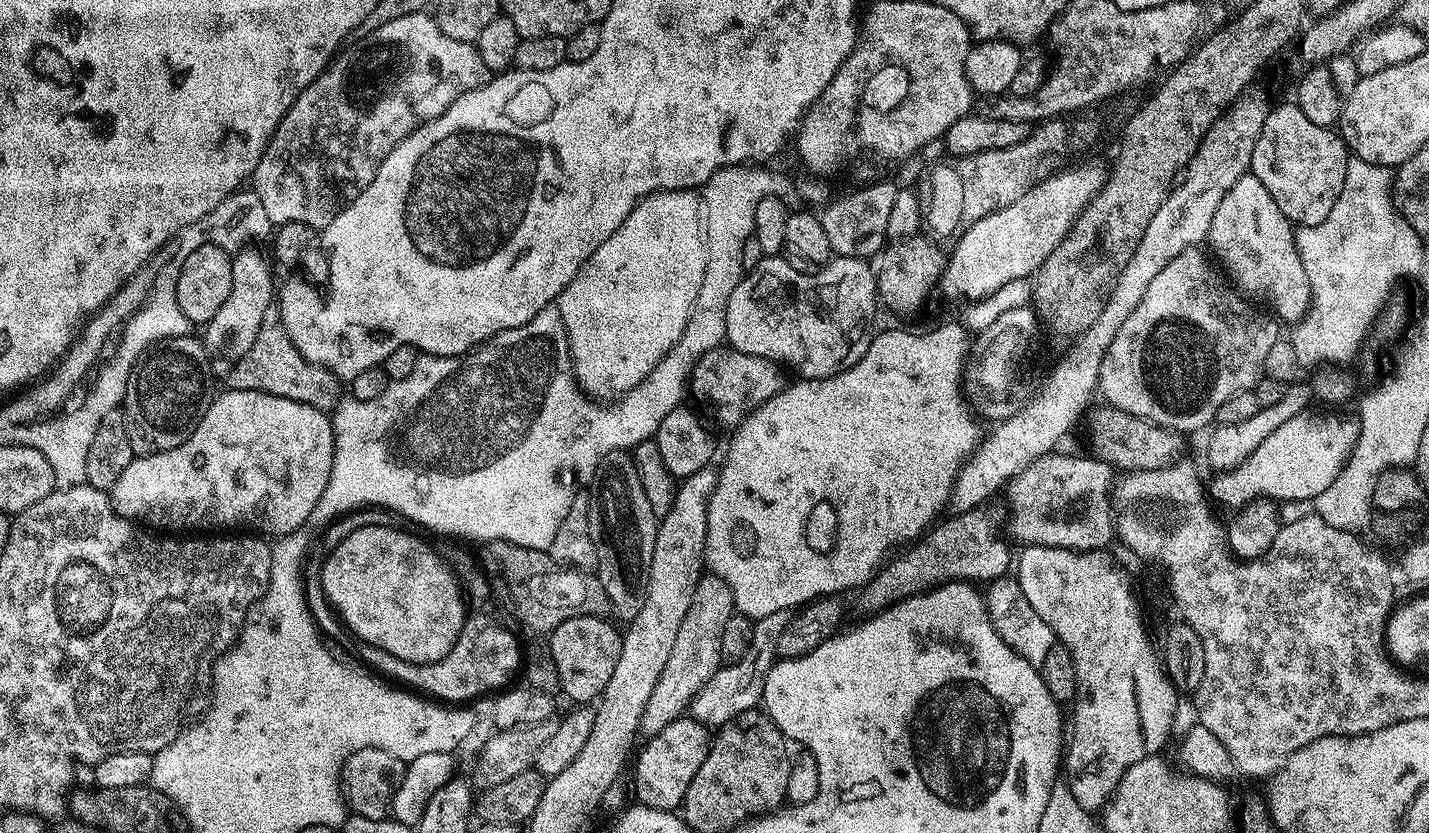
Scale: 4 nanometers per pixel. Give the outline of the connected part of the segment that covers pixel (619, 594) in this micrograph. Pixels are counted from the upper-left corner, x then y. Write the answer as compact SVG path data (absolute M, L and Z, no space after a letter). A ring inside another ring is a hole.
M627 451L611 452L602 458L587 493L590 538L596 551L594 575L602 582L602 590L606 590L611 615L617 621L631 622L638 618L638 610L646 602L658 517L650 510L646 490L642 490Z

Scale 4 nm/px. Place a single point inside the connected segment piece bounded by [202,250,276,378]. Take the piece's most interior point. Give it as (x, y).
(231, 332)

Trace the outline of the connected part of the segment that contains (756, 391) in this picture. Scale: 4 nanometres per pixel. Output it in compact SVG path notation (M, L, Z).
M719 346L702 354L687 380L687 391L722 427L735 430L758 406L786 387L785 373L773 360L742 354L737 348Z

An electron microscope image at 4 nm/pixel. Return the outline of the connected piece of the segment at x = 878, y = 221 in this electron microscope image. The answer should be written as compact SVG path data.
M888 180L881 184L868 184L857 192L840 197L825 212L819 213L822 230L826 230L826 238L830 238L830 246L836 256L871 258L884 247L888 240L886 226L890 223L890 209L894 206L897 191L897 185Z

